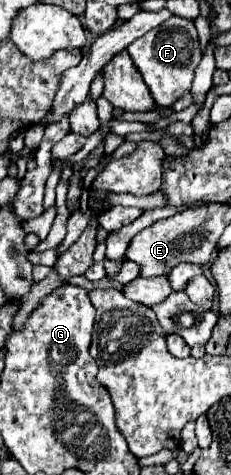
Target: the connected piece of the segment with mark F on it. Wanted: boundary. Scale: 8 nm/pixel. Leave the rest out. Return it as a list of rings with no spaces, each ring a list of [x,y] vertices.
[[[172,16],[164,24],[152,28],[148,34],[132,42],[126,50],[132,56],[134,66],[140,70],[144,82],[148,84],[148,90],[154,102],[160,106],[172,106],[172,102],[178,96],[190,90],[192,80],[194,80],[194,70],[198,62],[202,60],[198,32],[194,28],[194,22],[180,16]]]

